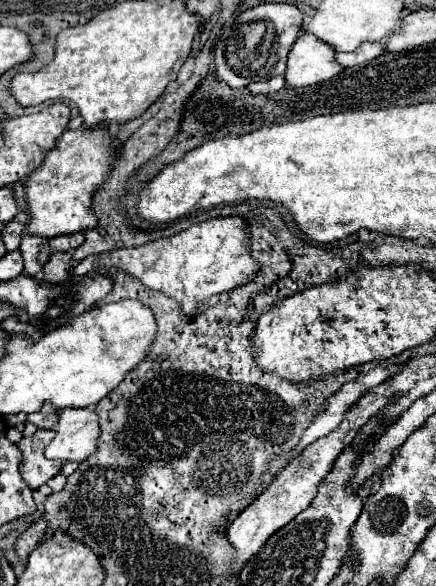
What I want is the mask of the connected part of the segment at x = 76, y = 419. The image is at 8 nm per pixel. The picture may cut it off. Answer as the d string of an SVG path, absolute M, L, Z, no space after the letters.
M64 408L60 410L60 420L56 424L56 438L48 444L44 454L52 460L86 460L96 452L96 440L100 436L100 424L98 424L98 414L94 408Z

